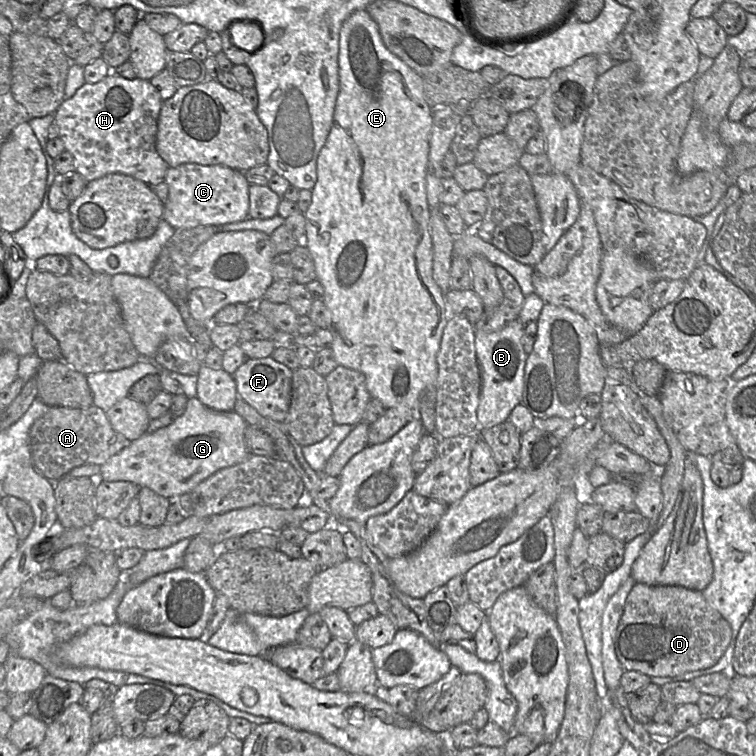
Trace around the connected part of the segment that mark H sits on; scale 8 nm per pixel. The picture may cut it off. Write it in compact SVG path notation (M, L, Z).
M110 74L99 82L83 84L71 98L64 100L54 113L59 137L66 151L74 158L76 172L87 182L113 173L130 176L147 185L163 182L169 166L156 150L158 118L162 103L160 94L149 80L127 79Z

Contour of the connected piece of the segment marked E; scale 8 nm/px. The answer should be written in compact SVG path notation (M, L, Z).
M360 9L353 12L342 24L339 33L339 52L338 52L338 67L339 67L339 93L336 99L336 105L333 115L333 124L331 130L326 139L325 144L321 148L317 158L317 181L312 189L312 202L308 210L304 213L306 218L306 236L307 236L307 248L309 249L315 264L317 279L324 288L323 302L331 314L331 323L328 330L333 335L331 343L331 350L333 351L334 358L339 366L344 366L353 370L357 370L364 374L366 379L366 387L370 393L372 399L377 399L387 408L395 408L398 406L406 406L412 410L414 418L419 414L419 402L423 392L427 389L436 388L437 390L437 377L438 377L438 365L436 356L440 348L442 335L446 327L450 312L444 298L444 292L436 284L433 277L433 243L430 232L430 208L427 201L426 193L426 174L428 171L429 163L429 149L430 149L430 135L432 131L432 108L428 105L423 87L423 77L418 75L409 66L407 66L402 60L396 55L390 52L383 43L379 29L375 21L370 17L365 9Z

